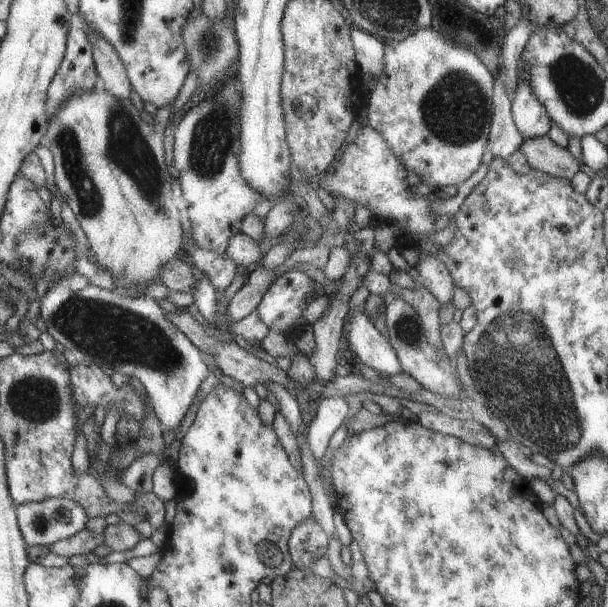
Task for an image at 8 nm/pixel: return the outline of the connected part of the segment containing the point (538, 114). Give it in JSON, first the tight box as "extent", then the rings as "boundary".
{"extent":[510,61,552,139],"boundary":[[[519,61],[516,72],[516,89],[510,99],[512,119],[522,138],[532,139],[543,136],[549,130],[552,122],[546,108],[535,98],[529,81],[524,79],[519,71]]]}

